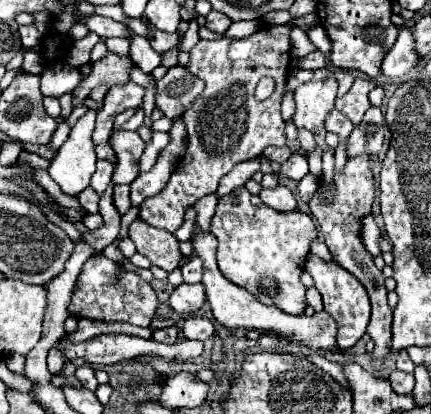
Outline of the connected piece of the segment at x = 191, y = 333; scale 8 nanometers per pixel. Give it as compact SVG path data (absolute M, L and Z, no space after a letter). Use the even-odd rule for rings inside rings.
M192 316L192 318L184 320L182 334L184 334L184 338L190 338L190 340L206 340L214 334L214 324L208 318Z

